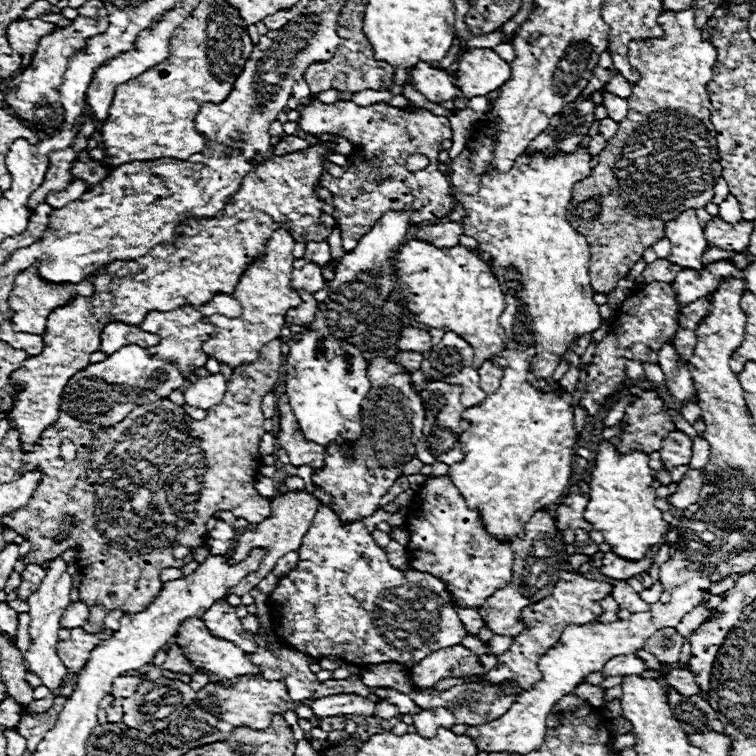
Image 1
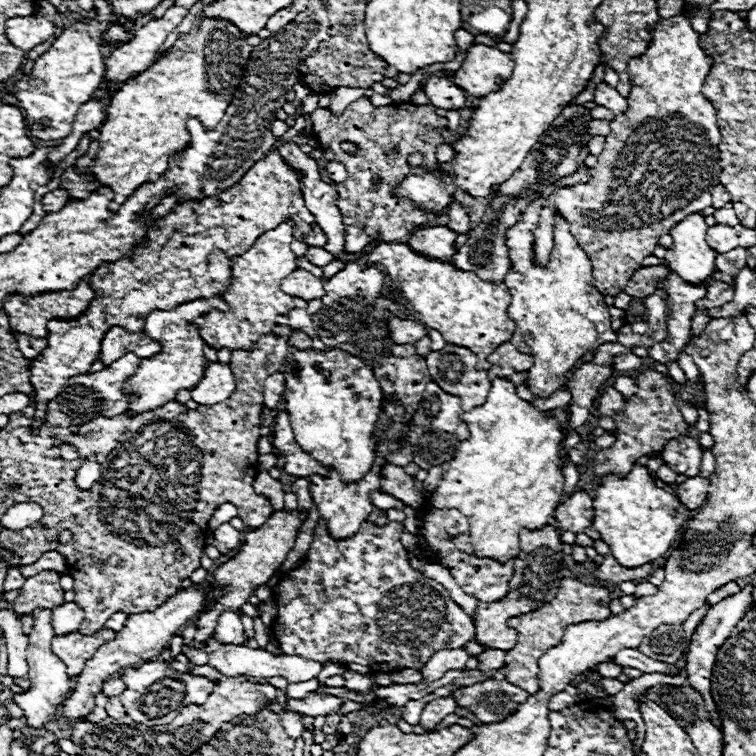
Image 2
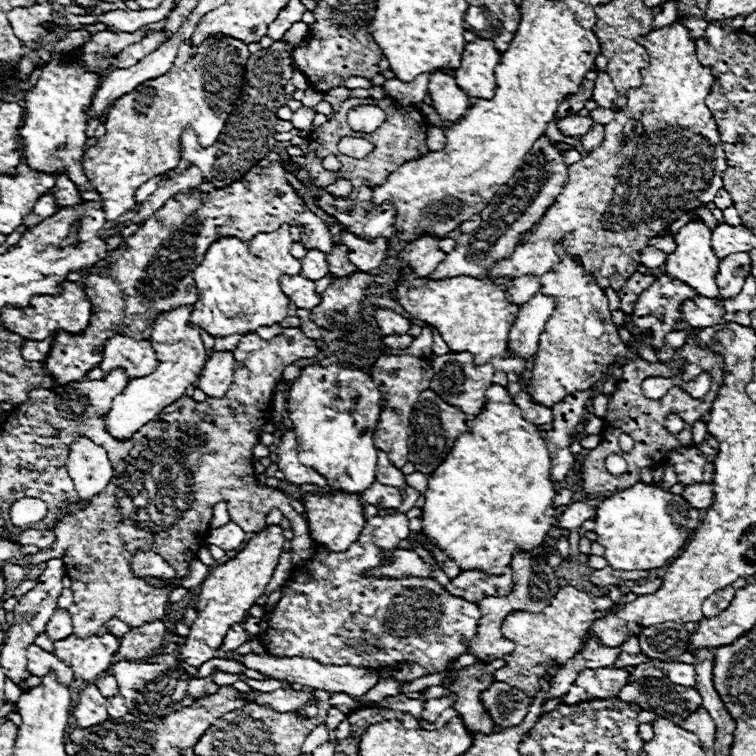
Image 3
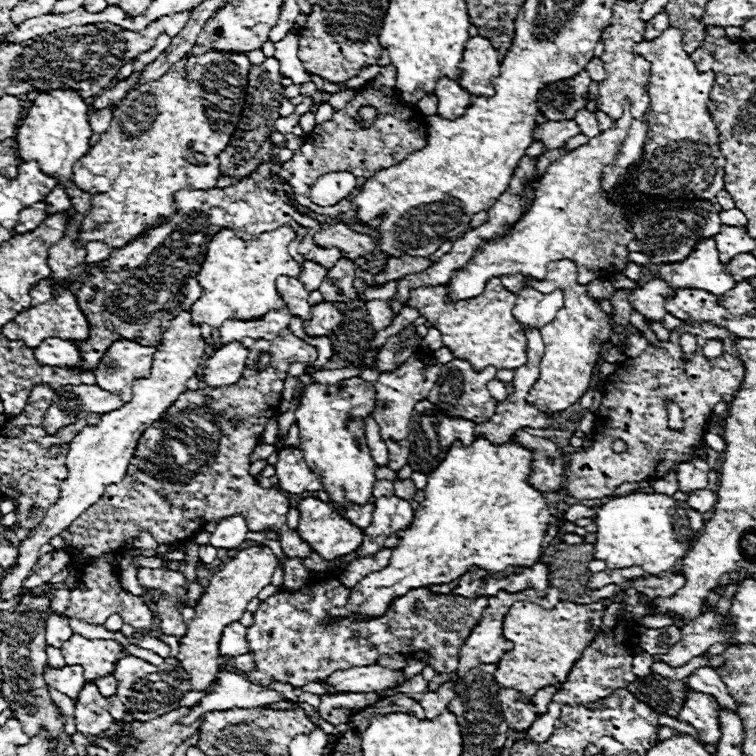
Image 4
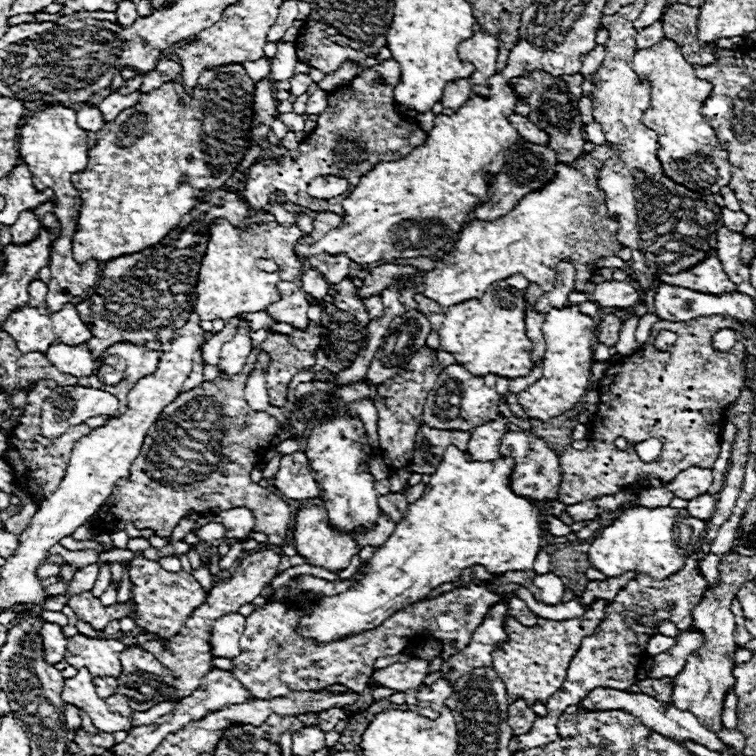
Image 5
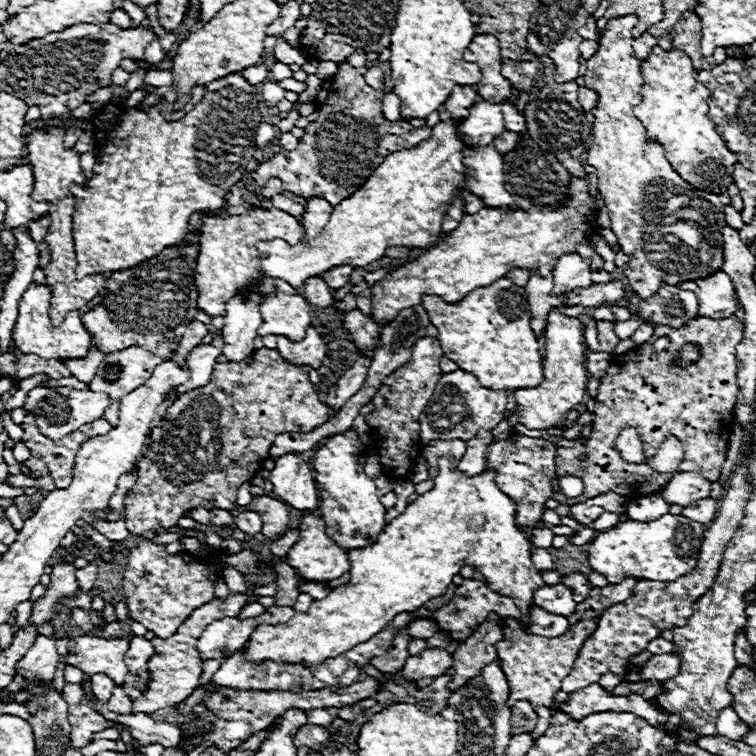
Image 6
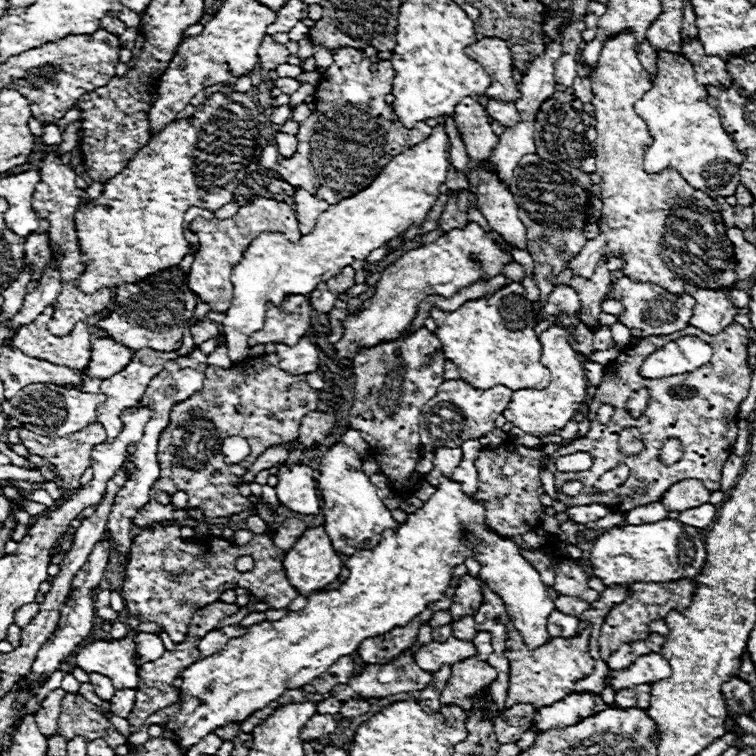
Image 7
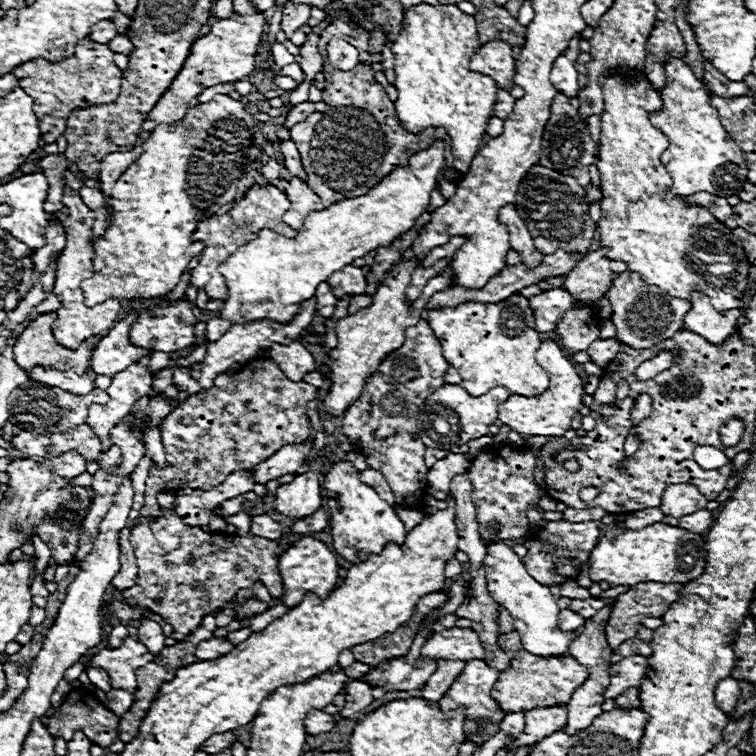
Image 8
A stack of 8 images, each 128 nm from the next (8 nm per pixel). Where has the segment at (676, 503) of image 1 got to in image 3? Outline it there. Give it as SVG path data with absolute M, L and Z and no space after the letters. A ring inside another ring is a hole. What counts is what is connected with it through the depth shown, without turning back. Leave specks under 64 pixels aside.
M692 484L684 488L684 500L694 508L710 508L714 502L714 492L710 484Z

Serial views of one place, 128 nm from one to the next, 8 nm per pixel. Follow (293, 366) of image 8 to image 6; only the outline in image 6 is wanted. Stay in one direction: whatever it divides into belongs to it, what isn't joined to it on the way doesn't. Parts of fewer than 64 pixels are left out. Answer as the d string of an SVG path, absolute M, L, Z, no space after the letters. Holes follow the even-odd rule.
M310 326L306 332L306 338L300 342L290 342L288 338L278 336L278 352L290 364L306 364L306 366L318 368L326 358L326 344L322 336Z

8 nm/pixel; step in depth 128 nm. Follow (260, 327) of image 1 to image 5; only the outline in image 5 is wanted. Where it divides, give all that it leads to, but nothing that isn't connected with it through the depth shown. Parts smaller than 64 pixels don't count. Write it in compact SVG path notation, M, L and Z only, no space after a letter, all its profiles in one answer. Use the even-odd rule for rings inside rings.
M216 220L210 226L210 240L206 246L206 254L198 272L196 286L196 308L194 312L202 320L230 320L242 312L262 312L270 304L280 298L276 284L280 280L296 280L300 276L302 262L294 254L296 242L304 236L304 232L296 224L278 224L278 222L262 222L252 226L250 230L242 230L232 226L226 220ZM258 258L272 258L280 266L280 272L268 274L256 266Z

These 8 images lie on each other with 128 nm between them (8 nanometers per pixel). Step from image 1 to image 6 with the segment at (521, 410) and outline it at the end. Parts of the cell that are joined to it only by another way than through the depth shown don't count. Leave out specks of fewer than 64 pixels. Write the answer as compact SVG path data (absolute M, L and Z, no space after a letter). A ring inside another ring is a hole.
M444 456L440 460L438 476L434 478L434 488L422 494L414 504L406 506L406 510L398 518L386 524L376 544L348 552L348 560L350 560L350 582L348 584L334 588L322 600L314 600L308 612L296 612L286 624L256 626L250 640L246 642L244 658L256 664L264 660L286 662L286 664L306 662L310 666L322 664L324 660L336 658L342 652L376 636L380 630L384 630L394 620L396 614L414 612L420 606L424 606L424 602L442 596L446 592L446 586L452 582L452 578L458 574L462 566L478 568L492 590L514 598L516 606L522 612L520 622L526 626L530 622L528 612L530 612L530 606L534 604L532 602L534 590L538 590L542 584L536 582L536 578L540 580L540 574L536 572L532 558L530 558L534 546L530 544L526 532L522 532L514 524L516 504L494 484L494 476L496 476L494 470L482 472L474 478L466 478L458 470L450 470L448 464L450 460L448 456Z

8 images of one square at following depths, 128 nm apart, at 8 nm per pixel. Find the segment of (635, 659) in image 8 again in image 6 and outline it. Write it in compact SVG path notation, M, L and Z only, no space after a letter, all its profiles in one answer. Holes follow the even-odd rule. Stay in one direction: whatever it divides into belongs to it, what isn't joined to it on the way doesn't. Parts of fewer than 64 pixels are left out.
M654 654L642 668L640 668L640 680L668 680L674 678L680 670L680 658L678 654Z

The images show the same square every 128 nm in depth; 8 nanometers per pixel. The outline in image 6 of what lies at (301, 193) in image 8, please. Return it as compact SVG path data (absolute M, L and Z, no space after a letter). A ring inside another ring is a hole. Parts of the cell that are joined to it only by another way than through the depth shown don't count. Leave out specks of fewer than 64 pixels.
M308 198L304 204L304 214L300 218L300 224L304 226L306 238L316 238L320 230L326 226L330 218L332 206L322 198Z

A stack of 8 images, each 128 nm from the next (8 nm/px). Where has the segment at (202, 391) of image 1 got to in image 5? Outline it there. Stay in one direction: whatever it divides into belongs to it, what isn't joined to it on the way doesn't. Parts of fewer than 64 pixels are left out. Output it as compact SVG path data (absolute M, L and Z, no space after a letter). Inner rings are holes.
M240 318L240 326L238 326L236 336L222 346L218 368L220 368L224 374L228 374L228 376L238 374L238 372L244 368L244 362L246 362L246 358L248 358L250 352L252 352L250 322L244 320L244 318Z

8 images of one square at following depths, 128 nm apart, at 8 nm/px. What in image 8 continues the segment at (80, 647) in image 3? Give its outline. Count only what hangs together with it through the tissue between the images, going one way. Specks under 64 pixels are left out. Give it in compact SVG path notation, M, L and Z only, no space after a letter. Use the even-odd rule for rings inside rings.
M126 638L120 648L104 648L98 654L94 654L88 662L88 666L104 668L110 674L112 688L120 688L126 692L136 692L136 676L134 670L152 662L154 654L148 652L144 644L140 644L134 638Z

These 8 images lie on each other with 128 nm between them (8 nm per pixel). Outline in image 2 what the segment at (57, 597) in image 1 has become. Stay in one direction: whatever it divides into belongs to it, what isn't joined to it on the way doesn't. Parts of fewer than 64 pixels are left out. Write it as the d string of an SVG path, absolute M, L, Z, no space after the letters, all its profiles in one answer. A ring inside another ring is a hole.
M52 610L34 612L34 632L28 636L30 638L30 646L28 646L30 672L28 672L28 676L30 676L32 686L30 686L30 690L14 696L14 702L22 708L28 726L34 730L44 728L56 716L56 712L62 708L62 702L68 698L68 692L70 692L70 678L66 674L66 666L50 650L50 640L54 638L50 616L52 616Z

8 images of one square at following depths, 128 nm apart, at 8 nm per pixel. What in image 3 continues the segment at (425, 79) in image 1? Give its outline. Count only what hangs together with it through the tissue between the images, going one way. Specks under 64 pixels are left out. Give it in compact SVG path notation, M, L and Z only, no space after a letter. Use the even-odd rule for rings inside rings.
M436 72L430 76L428 94L432 96L434 110L438 112L438 116L442 120L458 120L466 114L466 110L470 106L468 94L460 90L454 76L444 74L444 72L442 74Z

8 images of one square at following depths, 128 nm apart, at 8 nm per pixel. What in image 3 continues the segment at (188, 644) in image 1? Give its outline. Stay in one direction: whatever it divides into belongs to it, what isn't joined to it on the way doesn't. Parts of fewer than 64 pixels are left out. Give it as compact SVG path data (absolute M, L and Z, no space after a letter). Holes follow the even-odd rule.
M248 654L244 658L244 664L252 670L258 670L262 674L268 674L272 678L280 678L280 680L288 680L288 682L298 682L306 688L312 690L328 690L328 692L344 692L352 698L356 696L364 696L370 688L374 688L378 684L378 672L376 670L364 670L364 668L356 668L356 666L322 666L316 660L310 658L270 658L270 656L256 656L256 654Z

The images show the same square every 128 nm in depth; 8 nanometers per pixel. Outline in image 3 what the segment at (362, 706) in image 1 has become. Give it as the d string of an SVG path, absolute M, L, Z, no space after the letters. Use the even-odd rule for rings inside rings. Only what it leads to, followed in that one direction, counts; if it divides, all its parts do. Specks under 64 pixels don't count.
M278 688L278 690L272 690L272 692L260 692L260 690L254 690L254 692L246 692L246 694L244 694L244 698L246 698L246 702L248 702L248 704L250 704L250 702L254 702L254 704L260 704L260 706L270 706L270 708L274 708L274 710L278 710L278 712L302 710L302 708L304 708L304 704L308 704L308 702L316 704L316 702L312 700L312 696L310 696L310 694L296 692L296 690L292 690L292 688L288 688L288 690Z

